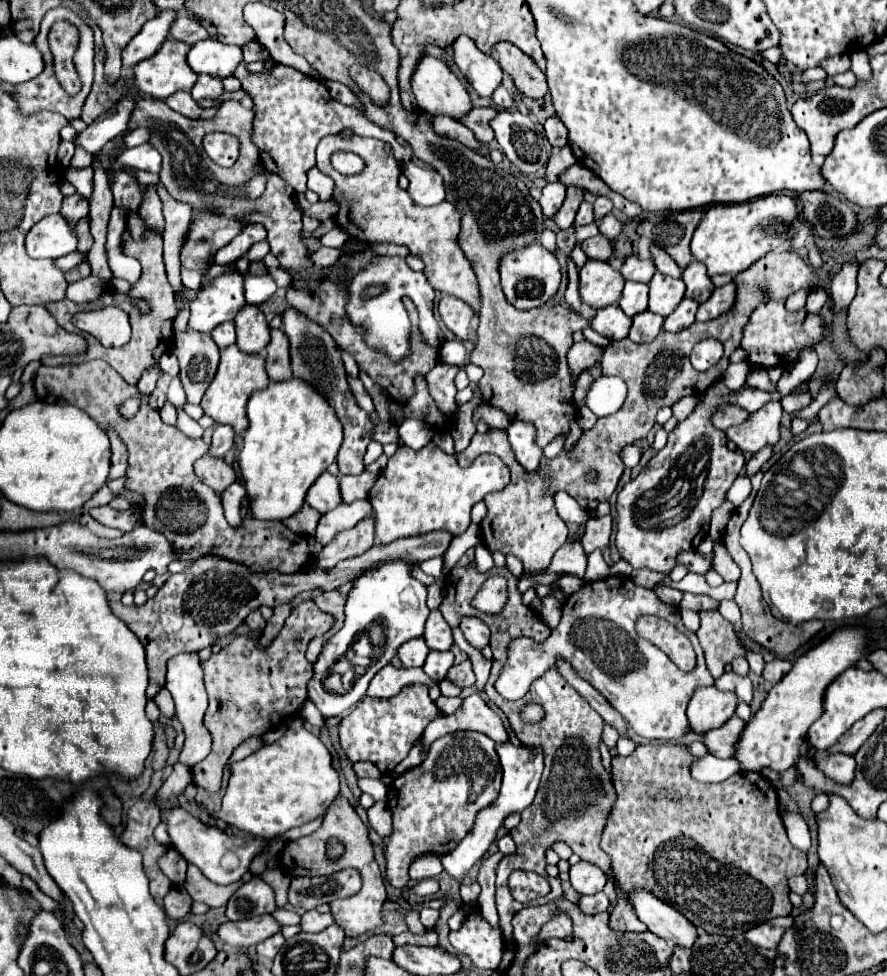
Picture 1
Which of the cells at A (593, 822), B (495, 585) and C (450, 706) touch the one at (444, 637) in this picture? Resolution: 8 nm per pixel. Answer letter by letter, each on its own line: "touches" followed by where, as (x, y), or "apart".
A: touches (444, 618)
B: apart
C: apart

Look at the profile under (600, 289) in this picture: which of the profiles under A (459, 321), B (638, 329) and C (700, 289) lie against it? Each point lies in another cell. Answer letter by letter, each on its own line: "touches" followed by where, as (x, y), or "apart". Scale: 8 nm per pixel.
A: apart
B: apart
C: apart

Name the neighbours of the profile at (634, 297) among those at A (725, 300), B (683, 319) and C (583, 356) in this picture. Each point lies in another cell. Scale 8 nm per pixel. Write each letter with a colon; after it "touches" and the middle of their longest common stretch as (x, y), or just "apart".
A: apart
B: apart
C: apart

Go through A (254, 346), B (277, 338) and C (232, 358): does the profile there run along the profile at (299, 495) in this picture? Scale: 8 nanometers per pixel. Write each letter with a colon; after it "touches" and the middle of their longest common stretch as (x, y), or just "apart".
A: apart
B: touches (280, 380)
C: touches (246, 405)

